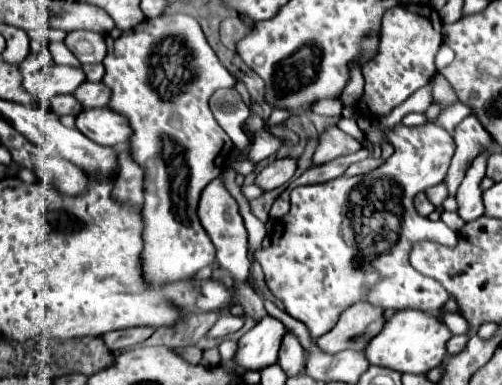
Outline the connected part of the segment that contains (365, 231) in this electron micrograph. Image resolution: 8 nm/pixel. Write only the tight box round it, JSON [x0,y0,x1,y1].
[253,124,457,340]

